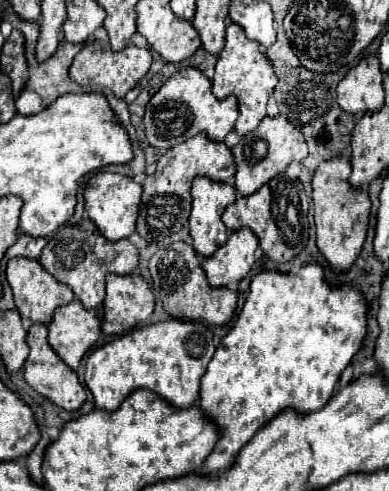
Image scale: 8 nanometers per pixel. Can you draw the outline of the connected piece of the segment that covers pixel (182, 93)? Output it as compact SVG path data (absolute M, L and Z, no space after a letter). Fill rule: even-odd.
M192 65L174 73L146 105L142 125L148 143L154 149L172 149L174 145L202 131L206 131L212 141L224 141L224 137L232 131L238 119L238 101L234 99L234 95L230 95L224 101L218 101L210 89L210 79Z

